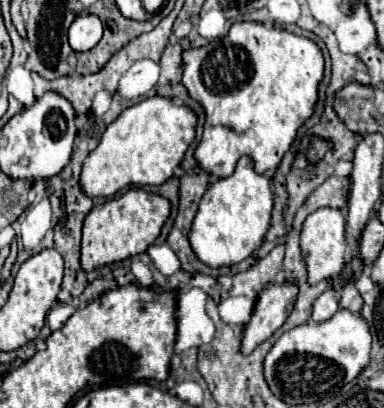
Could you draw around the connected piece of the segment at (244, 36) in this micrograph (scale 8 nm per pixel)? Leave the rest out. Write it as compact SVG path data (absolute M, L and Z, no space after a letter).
M234 22L230 26L230 32L222 40L184 50L182 66L182 84L186 86L190 98L200 102L206 114L202 140L194 150L196 164L216 178L226 178L232 176L240 156L250 156L258 174L278 168L282 156L294 142L298 128L314 112L318 84L324 74L324 56L316 42L304 36L296 36L286 30L266 28L258 22Z

